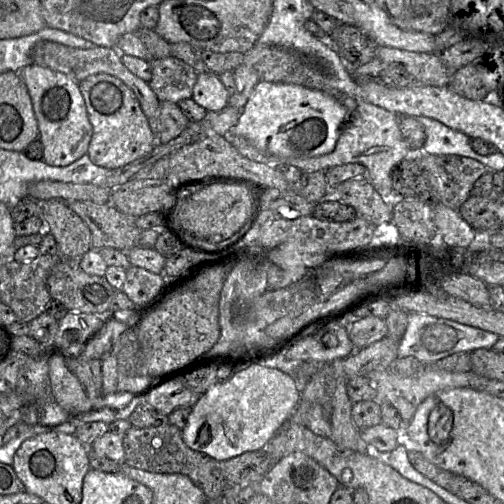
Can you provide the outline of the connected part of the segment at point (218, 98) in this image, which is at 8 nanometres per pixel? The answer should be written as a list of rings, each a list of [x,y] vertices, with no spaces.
[[[207,70],[197,75],[191,98],[207,112],[225,108],[229,96],[217,74]]]

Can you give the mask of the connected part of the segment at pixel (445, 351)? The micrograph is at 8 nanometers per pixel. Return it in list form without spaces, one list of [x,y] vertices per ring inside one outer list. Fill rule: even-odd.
[[[410,312],[405,334],[398,347],[398,358],[413,356],[425,365],[458,353],[471,353],[477,349],[492,349],[499,339],[495,333],[465,325],[454,320],[428,314]]]

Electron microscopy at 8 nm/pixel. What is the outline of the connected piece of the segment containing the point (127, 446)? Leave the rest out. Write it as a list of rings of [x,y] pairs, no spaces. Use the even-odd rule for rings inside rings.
[[[170,423],[159,427],[131,427],[123,435],[123,448],[125,452],[125,465],[152,473],[185,475],[203,491],[208,500],[218,500],[227,485],[221,470],[221,464],[208,455],[190,449],[183,441],[182,430]]]

